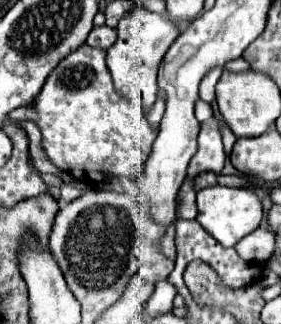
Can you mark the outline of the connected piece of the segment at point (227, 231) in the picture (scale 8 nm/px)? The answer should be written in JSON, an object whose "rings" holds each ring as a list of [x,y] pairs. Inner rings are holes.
{"rings":[[[220,185],[206,187],[198,191],[196,205],[198,205],[196,221],[202,223],[202,227],[224,247],[234,247],[244,235],[258,229],[262,221],[262,205],[252,189],[234,189],[234,187],[220,187]]]}

